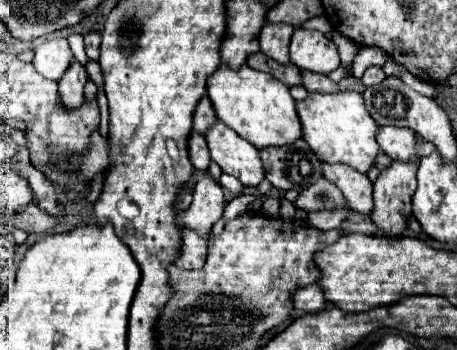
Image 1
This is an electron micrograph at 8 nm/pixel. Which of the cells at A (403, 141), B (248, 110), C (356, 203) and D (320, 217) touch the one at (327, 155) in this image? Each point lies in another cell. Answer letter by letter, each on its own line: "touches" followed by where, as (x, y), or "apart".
A: touches (377, 141)
B: touches (299, 119)
C: touches (345, 164)
D: apart

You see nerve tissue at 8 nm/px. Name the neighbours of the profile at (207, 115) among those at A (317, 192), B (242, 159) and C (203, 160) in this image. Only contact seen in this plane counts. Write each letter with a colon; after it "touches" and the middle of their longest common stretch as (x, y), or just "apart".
A: apart
B: touches (210, 126)
C: touches (198, 133)

